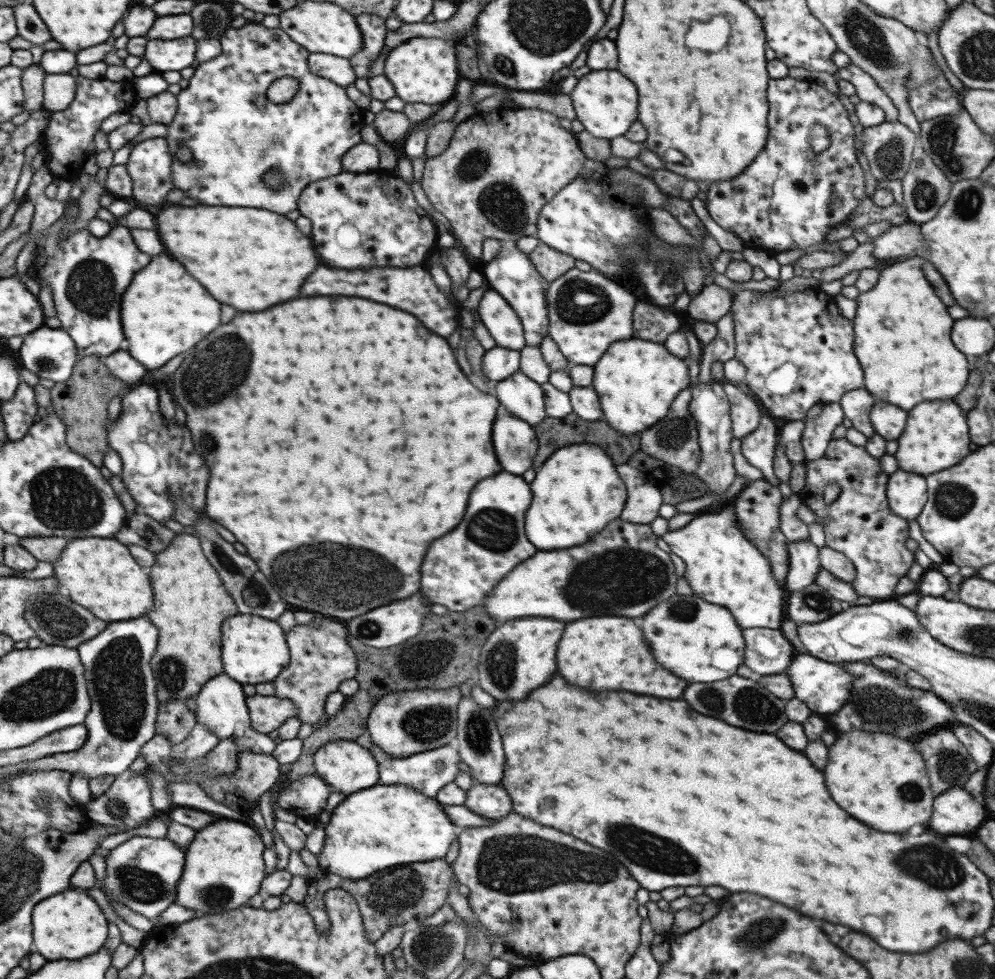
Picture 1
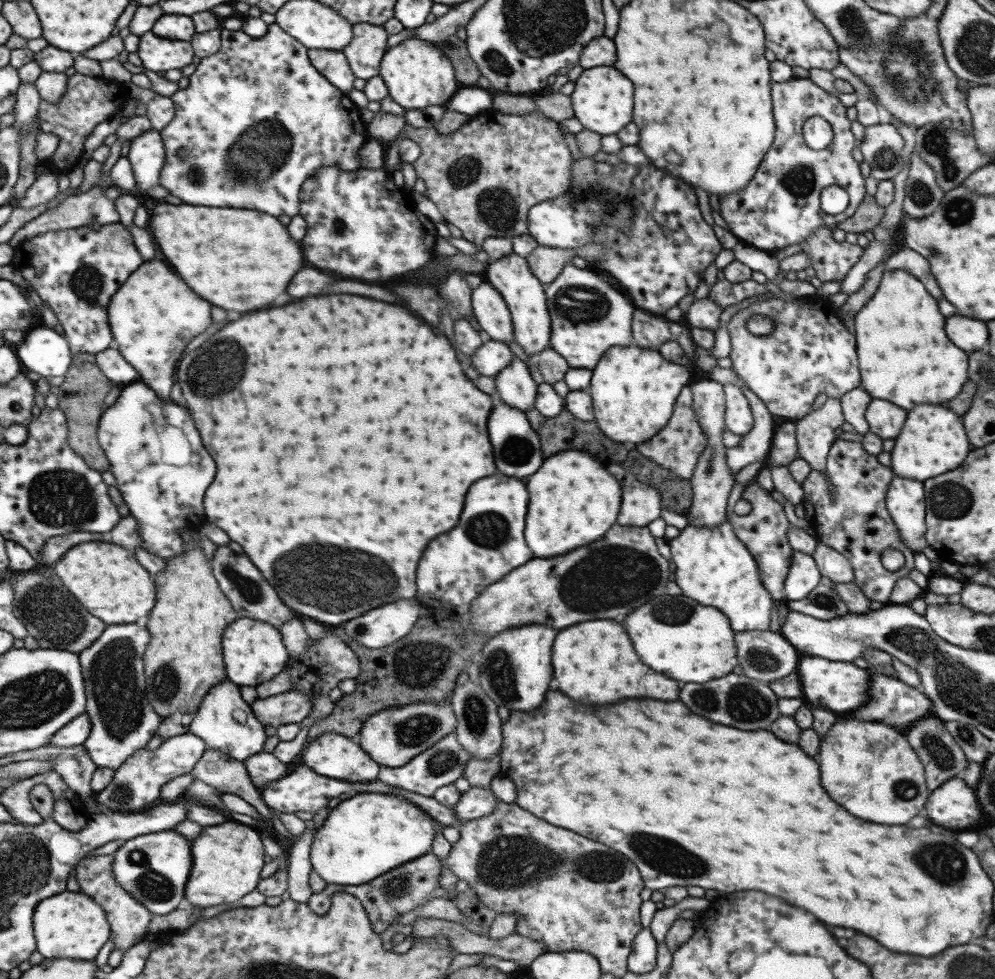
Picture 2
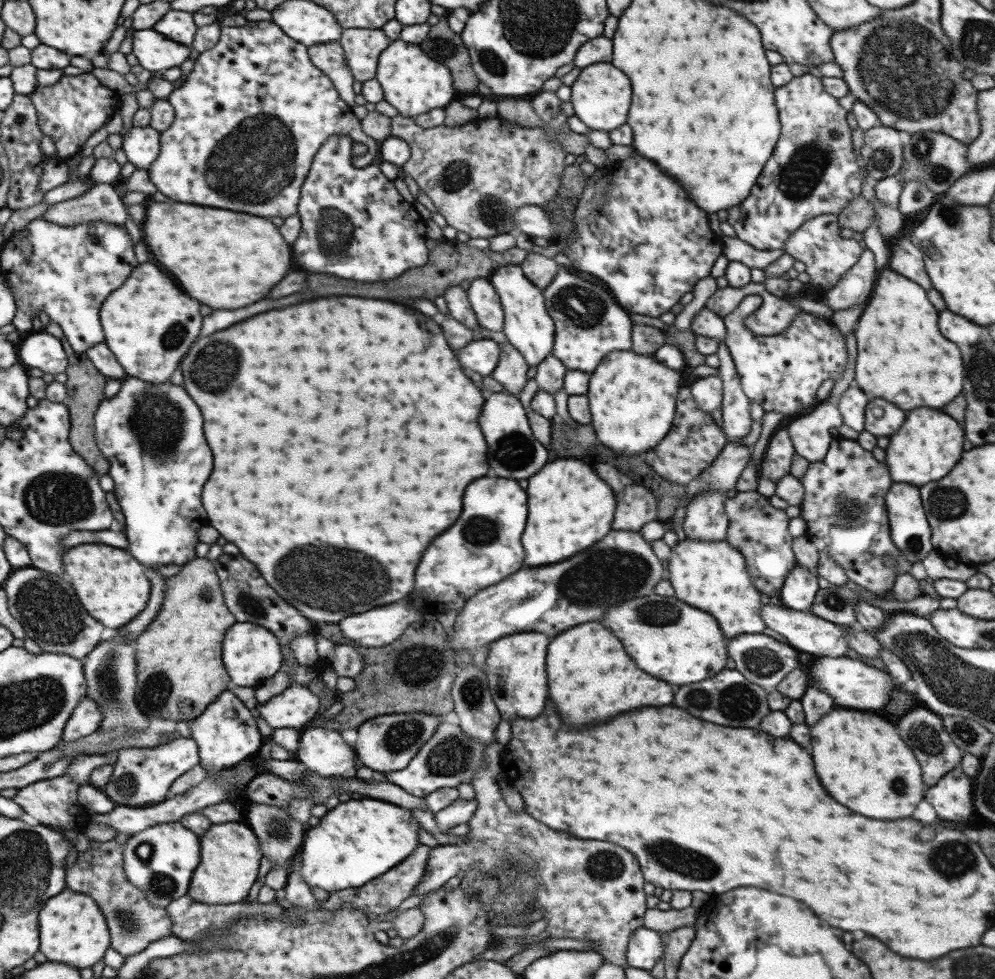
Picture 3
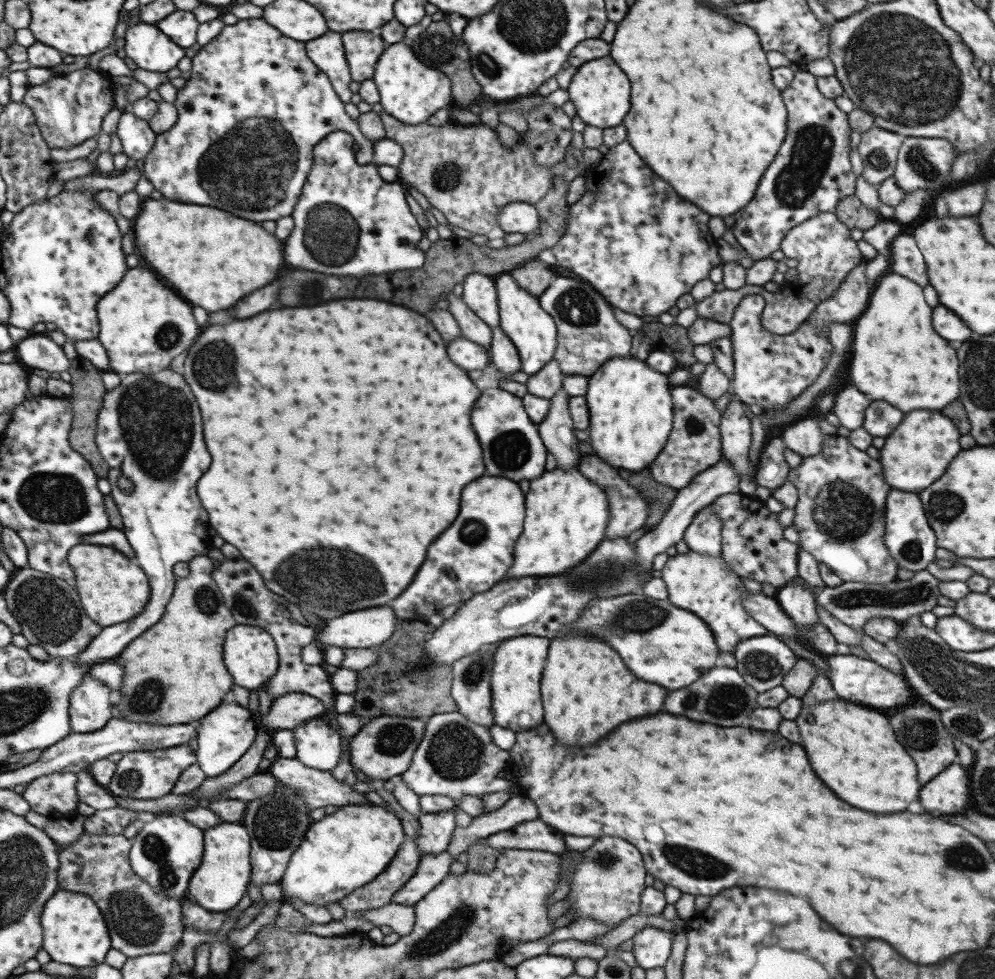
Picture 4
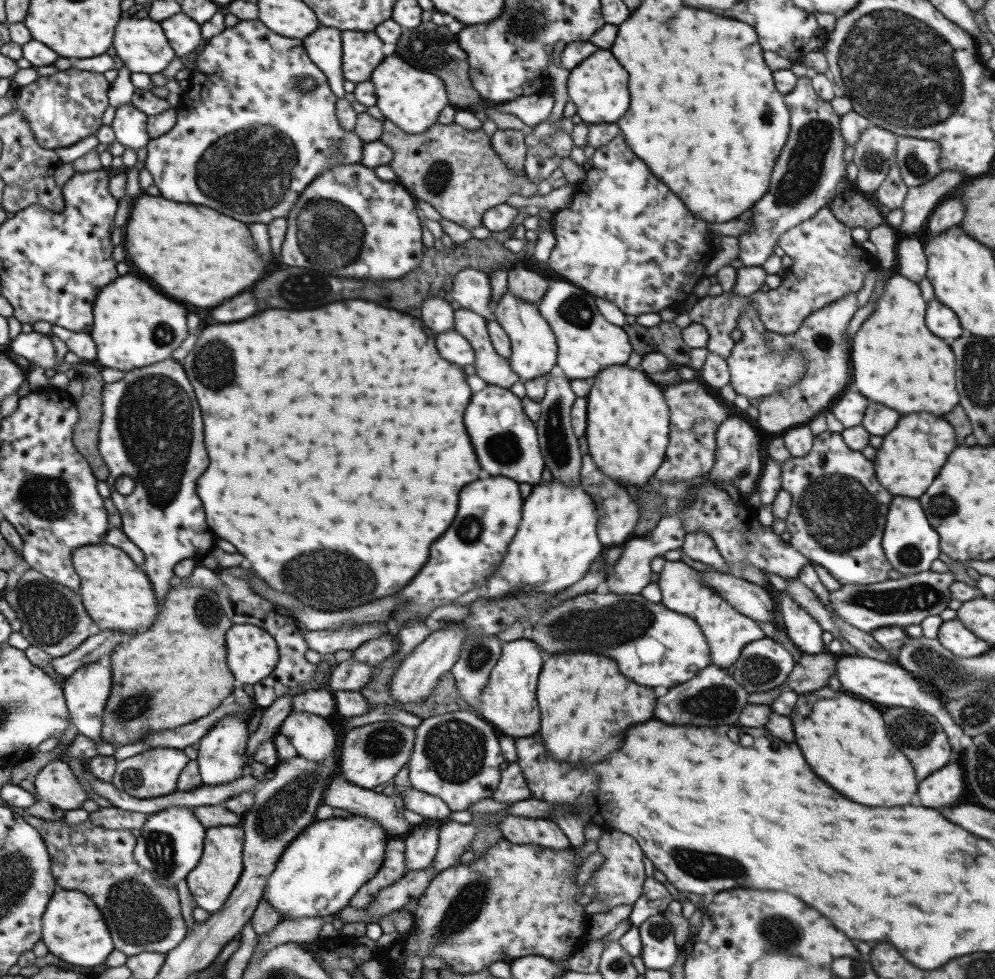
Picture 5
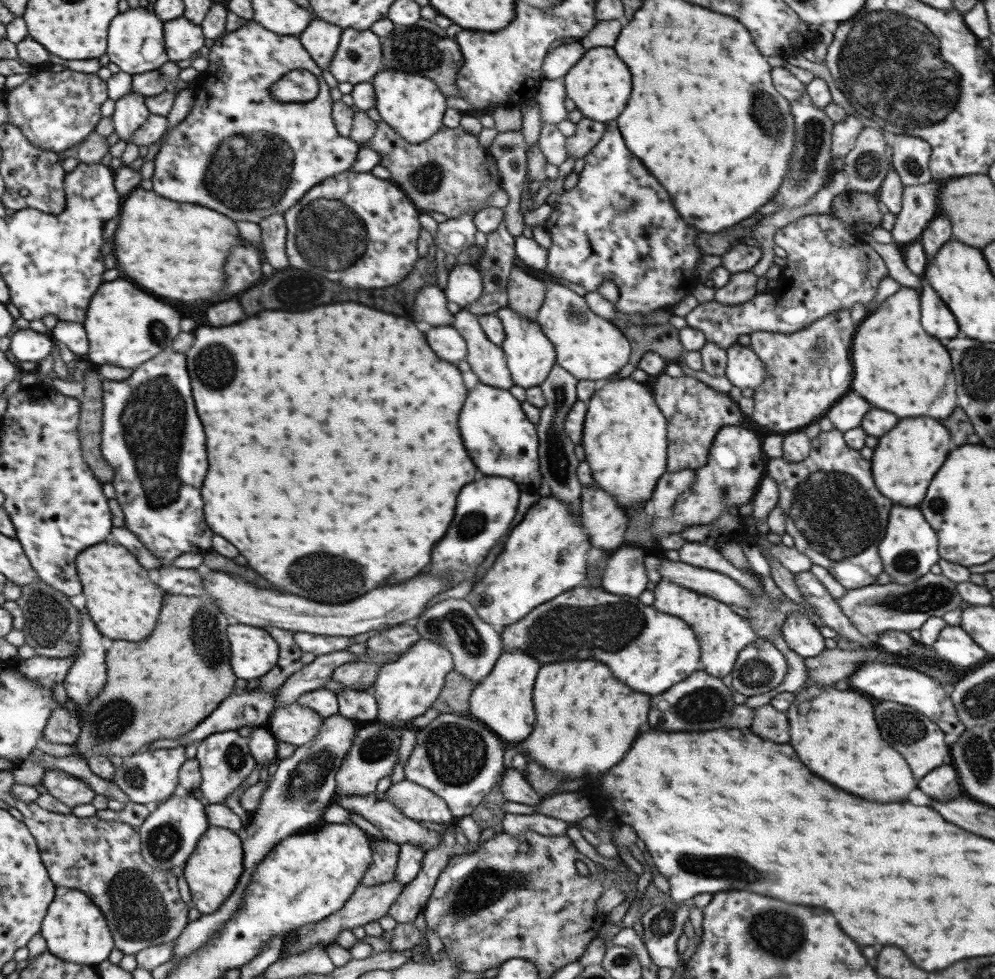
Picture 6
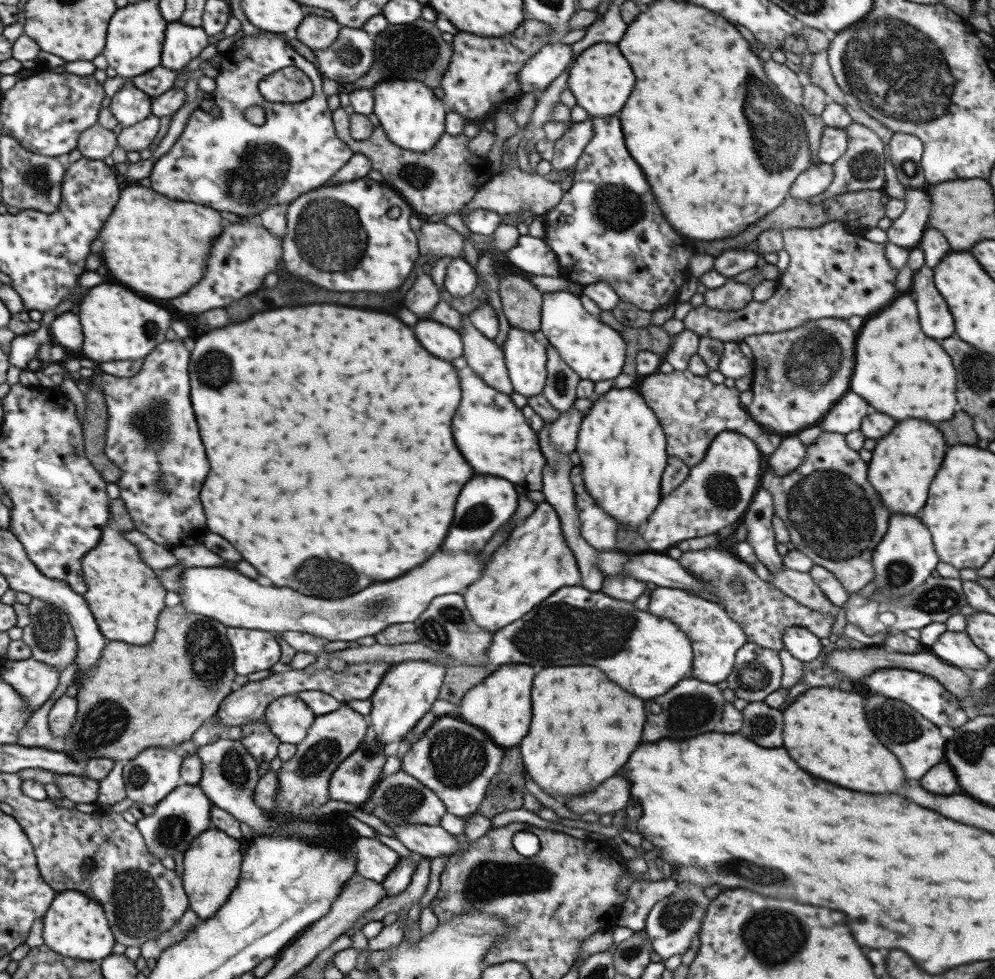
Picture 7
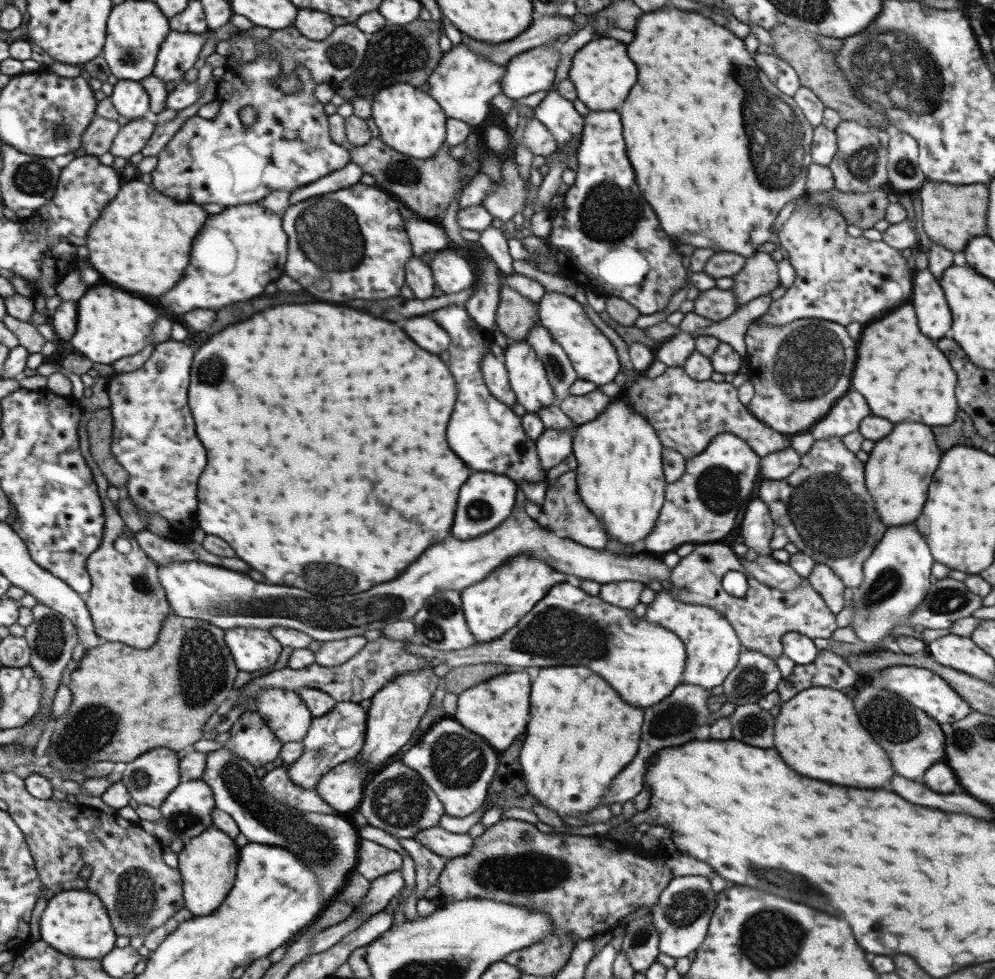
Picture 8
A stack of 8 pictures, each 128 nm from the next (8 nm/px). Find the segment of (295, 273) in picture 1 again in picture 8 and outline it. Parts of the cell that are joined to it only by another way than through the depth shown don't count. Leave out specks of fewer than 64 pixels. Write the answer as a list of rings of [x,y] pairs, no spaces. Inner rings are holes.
[[[136,176],[119,188],[117,196],[103,208],[87,230],[87,262],[103,280],[117,288],[157,296],[167,292],[181,276],[189,260],[191,238],[203,226],[205,212],[195,204],[179,204]]]

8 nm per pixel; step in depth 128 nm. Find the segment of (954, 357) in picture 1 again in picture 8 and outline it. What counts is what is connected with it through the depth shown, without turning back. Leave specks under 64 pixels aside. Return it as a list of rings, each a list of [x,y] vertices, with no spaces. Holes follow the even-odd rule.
[[[909,302],[887,312],[865,330],[862,328],[851,388],[867,400],[873,416],[887,418],[893,424],[919,420],[925,426],[947,426],[955,420],[955,372],[935,344],[919,334]]]

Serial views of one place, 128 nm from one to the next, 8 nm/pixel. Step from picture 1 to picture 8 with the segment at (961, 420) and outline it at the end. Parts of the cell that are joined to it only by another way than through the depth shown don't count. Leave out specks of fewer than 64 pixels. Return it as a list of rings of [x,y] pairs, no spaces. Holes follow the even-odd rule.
[[[917,422],[895,424],[893,430],[879,442],[875,442],[865,462],[865,488],[873,498],[875,512],[886,528],[913,522],[925,502],[927,486],[933,470],[939,462],[939,450],[933,442],[933,434],[927,426]]]

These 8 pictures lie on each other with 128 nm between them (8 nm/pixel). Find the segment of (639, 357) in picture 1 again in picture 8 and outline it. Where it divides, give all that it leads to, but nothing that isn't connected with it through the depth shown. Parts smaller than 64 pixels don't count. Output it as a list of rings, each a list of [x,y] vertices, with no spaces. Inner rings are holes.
[[[621,394],[611,398],[597,418],[576,425],[574,431],[572,455],[577,462],[575,482],[581,502],[611,538],[627,546],[641,544],[653,530],[664,501],[663,446],[657,434]]]

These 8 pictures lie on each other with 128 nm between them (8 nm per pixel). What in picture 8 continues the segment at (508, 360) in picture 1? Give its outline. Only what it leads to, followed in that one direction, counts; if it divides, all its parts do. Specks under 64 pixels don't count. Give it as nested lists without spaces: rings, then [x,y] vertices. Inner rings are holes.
[[[407,318],[403,324],[403,332],[415,342],[419,344],[423,350],[431,352],[431,354],[439,354],[447,348],[449,338],[431,318]]]

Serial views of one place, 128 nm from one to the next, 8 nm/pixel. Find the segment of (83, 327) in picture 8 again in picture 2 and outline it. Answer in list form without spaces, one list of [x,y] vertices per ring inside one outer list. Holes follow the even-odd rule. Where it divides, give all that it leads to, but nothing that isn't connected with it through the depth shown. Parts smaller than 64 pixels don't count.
[[[159,260],[143,262],[107,304],[107,324],[115,350],[119,350],[123,360],[135,368],[138,380],[163,400],[169,396],[175,364],[187,342],[201,334],[211,322],[209,306],[209,302],[195,296],[183,280]]]

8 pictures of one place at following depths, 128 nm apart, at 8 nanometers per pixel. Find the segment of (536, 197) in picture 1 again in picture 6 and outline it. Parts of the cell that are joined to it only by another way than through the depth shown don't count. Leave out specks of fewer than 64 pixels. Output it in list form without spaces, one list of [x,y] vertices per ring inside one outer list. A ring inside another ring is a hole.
[[[376,122],[373,138],[359,147],[371,148],[379,154],[378,165],[385,168],[394,182],[419,212],[439,212],[447,218],[458,217],[485,203],[491,192],[499,189],[500,176],[487,149],[481,148],[475,135],[464,132],[460,126],[439,128],[434,136],[421,144],[409,144],[387,124]]]

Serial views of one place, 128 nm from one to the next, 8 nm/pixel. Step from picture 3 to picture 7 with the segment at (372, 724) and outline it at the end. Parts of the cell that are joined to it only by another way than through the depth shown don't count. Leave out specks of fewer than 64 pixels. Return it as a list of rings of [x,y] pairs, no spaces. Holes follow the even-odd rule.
[[[369,728],[357,750],[351,752],[331,773],[327,787],[329,799],[358,806],[365,803],[380,780],[386,759],[384,745],[374,739],[374,733]]]

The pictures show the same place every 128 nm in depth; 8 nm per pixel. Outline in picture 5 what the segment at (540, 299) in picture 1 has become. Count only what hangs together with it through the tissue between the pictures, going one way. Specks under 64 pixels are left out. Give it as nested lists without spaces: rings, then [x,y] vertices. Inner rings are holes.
[[[509,290],[503,292],[492,310],[493,320],[505,331],[510,339],[511,355],[508,363],[521,383],[539,378],[556,370],[556,340],[547,320],[539,314],[536,304],[529,304],[513,296]]]

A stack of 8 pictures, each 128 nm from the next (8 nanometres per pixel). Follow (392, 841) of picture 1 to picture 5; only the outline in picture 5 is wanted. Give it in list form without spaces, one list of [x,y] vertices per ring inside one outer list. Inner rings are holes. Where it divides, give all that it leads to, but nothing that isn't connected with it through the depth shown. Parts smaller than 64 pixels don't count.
[[[350,814],[348,818],[330,817],[315,820],[287,844],[287,848],[283,849],[275,864],[275,869],[265,879],[261,898],[279,914],[279,920],[335,915],[348,905],[355,891],[379,870],[379,865],[383,861],[385,843],[389,838],[389,834],[383,832],[381,826],[363,816],[357,816],[357,814]]]

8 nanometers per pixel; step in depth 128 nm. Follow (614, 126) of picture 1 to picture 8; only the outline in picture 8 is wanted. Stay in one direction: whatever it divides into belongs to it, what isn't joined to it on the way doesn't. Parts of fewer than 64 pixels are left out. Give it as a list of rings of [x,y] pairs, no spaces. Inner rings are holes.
[[[592,38],[574,53],[568,70],[576,98],[595,112],[615,111],[635,84],[635,64],[625,54],[625,44],[609,38]]]

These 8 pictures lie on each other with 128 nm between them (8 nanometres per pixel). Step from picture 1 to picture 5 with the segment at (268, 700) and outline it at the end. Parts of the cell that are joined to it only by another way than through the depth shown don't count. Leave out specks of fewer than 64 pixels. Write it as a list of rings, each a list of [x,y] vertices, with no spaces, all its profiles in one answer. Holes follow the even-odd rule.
[[[326,687],[307,689],[295,694],[289,706],[291,712],[305,712],[322,718],[329,717],[335,711],[332,691]]]

